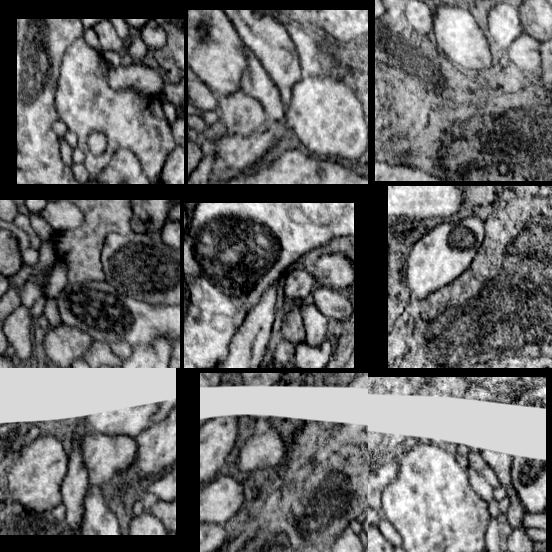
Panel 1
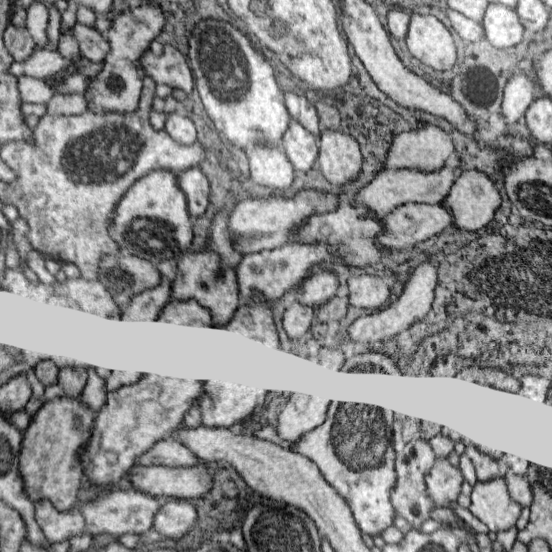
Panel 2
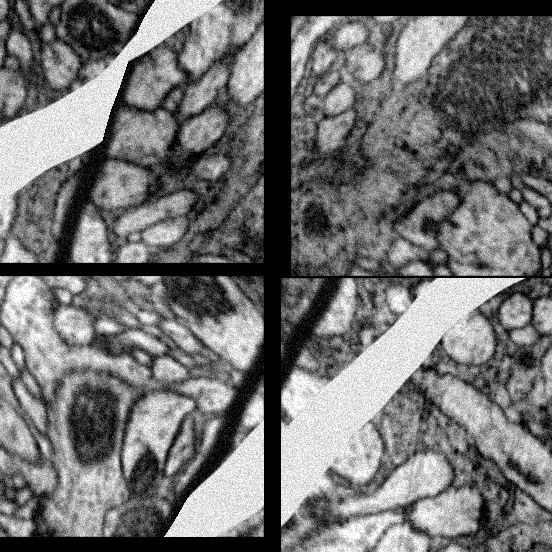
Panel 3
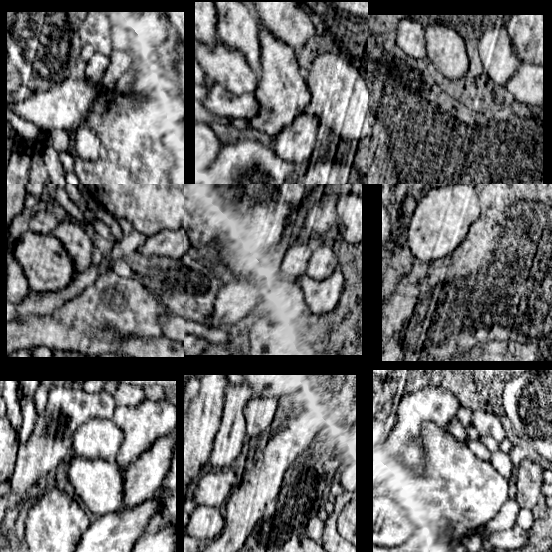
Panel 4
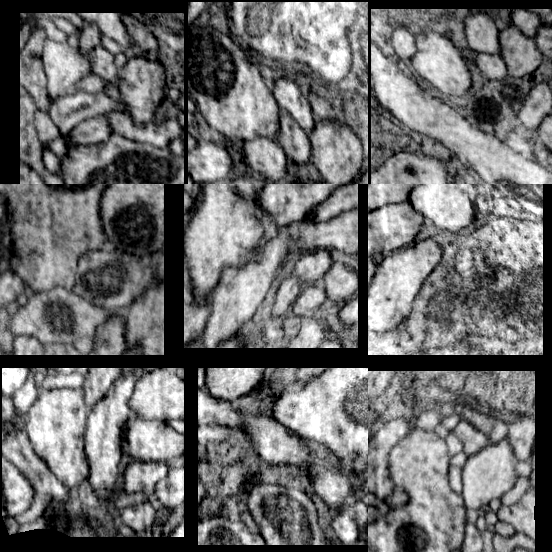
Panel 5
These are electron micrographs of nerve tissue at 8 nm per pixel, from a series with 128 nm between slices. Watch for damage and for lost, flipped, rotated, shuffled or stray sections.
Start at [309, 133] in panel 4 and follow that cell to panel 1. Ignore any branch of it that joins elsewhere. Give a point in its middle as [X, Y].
[239, 152]

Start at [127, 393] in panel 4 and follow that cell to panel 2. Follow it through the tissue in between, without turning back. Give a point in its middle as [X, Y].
[73, 378]

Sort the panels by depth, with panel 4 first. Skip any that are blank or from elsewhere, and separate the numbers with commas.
4, 1, 3, 5, 2

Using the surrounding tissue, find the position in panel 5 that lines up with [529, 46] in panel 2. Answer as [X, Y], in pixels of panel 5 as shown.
[536, 72]

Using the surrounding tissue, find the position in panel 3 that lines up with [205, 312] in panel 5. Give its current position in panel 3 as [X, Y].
[204, 60]

